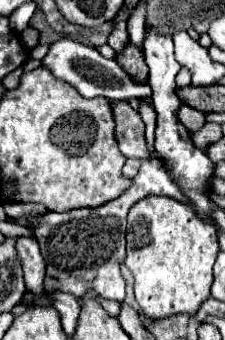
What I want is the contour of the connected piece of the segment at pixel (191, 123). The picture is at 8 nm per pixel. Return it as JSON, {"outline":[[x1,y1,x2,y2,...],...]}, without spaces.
{"outline":[[189,105,179,107,179,119,191,133,197,133,205,125,205,113,201,113]]}

